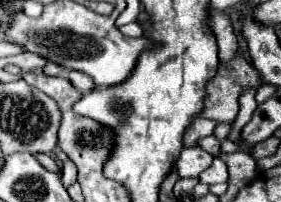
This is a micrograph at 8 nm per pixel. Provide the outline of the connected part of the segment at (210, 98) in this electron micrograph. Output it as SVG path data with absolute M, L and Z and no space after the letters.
M242 55L220 63L216 77L206 85L204 107L198 117L214 119L216 123L232 123L240 111L238 95L242 93L242 87L258 89L260 85L262 81L258 79L258 71L254 71L254 65Z

